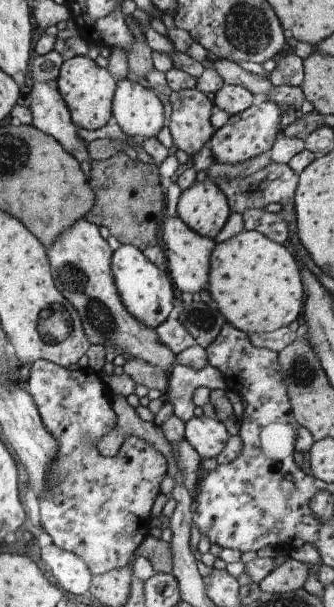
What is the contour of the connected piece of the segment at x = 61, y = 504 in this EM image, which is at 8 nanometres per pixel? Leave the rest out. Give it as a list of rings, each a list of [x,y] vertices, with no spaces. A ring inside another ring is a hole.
[[[37,360],[23,371],[21,382],[33,397],[45,429],[57,440],[58,451],[63,451],[63,455],[71,457],[75,463],[65,481],[56,481],[56,485],[50,483],[45,495],[40,497],[40,528],[51,536],[57,547],[78,555],[92,575],[124,568],[134,558],[140,543],[150,535],[151,507],[161,494],[159,486],[167,475],[167,458],[154,445],[137,436],[127,436],[113,457],[99,453],[99,440],[116,426],[118,417],[112,408],[110,392],[93,369],[66,368],[47,360]]]

